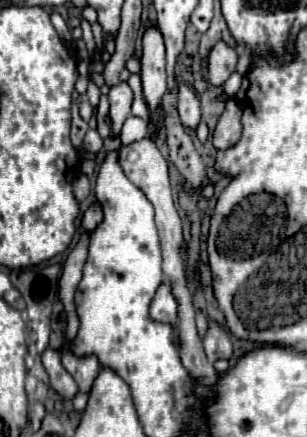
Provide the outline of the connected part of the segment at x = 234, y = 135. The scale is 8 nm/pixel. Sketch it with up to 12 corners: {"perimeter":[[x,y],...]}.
{"perimeter":[[228,100],[218,118],[212,144],[226,150],[242,132],[242,110]]}

